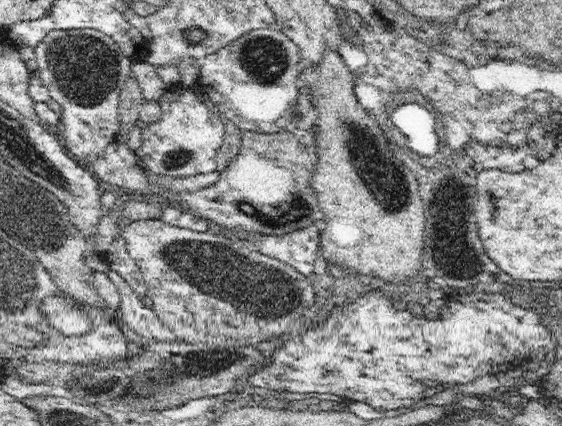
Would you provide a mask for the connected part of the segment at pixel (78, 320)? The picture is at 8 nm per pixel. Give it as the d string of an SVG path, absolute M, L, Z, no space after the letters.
M57 296L45 300L42 313L53 328L57 328L57 330L61 330L65 334L85 336L85 332L89 330L87 317L83 317L83 313L79 313L75 309L75 305L67 304L63 297Z

